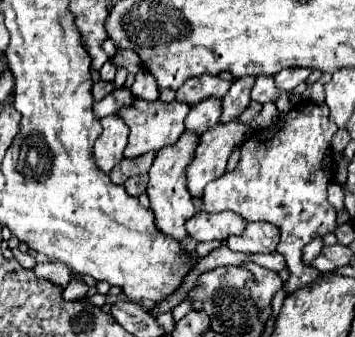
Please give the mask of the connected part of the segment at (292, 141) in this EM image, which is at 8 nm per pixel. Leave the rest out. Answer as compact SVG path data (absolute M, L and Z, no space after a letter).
M301 102L285 116L277 118L269 128L253 132L241 146L241 160L235 170L223 174L213 184L207 184L203 194L205 212L237 212L245 220L273 222L281 230L279 252L287 260L291 278L283 290L293 294L313 284L321 274L303 266L301 250L315 236L329 234L337 228L337 210L327 200L327 186L333 180L331 138L337 126L329 120L325 104Z

